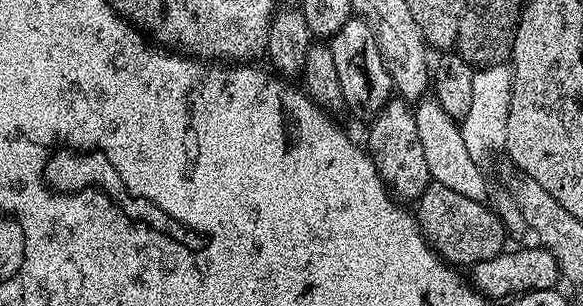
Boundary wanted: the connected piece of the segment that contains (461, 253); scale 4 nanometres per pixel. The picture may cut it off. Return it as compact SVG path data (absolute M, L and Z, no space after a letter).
M433 181L417 200L413 214L419 220L419 228L427 238L427 244L439 254L439 258L467 269L473 263L497 257L508 246L507 228L499 220L498 214L494 210L490 211L487 206L484 201L473 201L473 197L465 197L454 189L445 189L445 185Z

